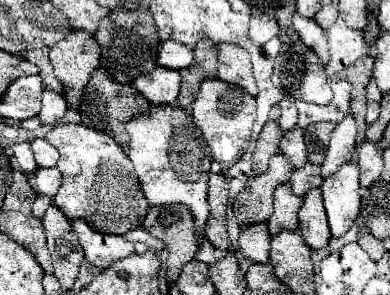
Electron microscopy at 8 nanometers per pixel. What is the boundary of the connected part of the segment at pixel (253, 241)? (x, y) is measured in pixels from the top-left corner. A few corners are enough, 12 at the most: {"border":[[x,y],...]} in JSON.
{"border":[[267,224],[241,232],[239,250],[255,264],[269,260]]}

